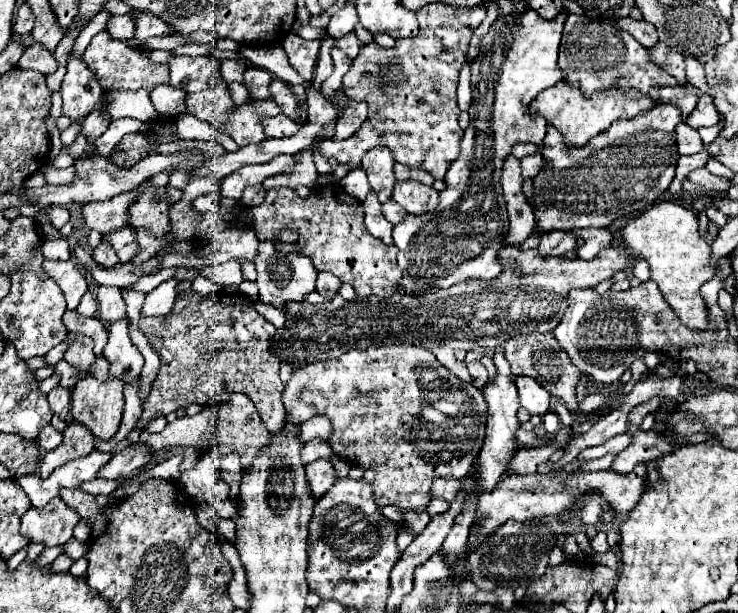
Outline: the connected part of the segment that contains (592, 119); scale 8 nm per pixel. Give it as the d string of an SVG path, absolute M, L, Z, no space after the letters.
M561 80L559 84L543 90L531 104L531 112L545 116L549 124L553 124L565 138L569 146L583 146L593 136L605 132L611 122L621 118L633 118L643 110L649 110L653 106L653 100L649 96L643 96L643 102L633 102L635 98L641 98L639 92L621 92L619 88L609 88L603 92L593 92L589 98L583 96L579 90L579 84L569 84L567 80Z

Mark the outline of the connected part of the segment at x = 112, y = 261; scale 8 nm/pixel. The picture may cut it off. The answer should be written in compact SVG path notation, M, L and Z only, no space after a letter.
M105 240L95 248L93 260L95 260L101 268L111 268L111 266L117 266L117 264L119 264L119 258L117 258L115 250L113 250Z

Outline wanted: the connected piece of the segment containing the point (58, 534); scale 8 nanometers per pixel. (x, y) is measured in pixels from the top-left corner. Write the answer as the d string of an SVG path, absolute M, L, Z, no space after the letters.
M53 498L43 510L31 507L27 514L23 514L21 534L31 542L57 546L73 538L73 528L77 522L79 514L61 498Z

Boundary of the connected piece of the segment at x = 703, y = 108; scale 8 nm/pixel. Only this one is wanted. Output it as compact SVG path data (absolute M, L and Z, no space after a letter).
M685 84L685 88L687 88L689 92L691 92L691 90L695 90L695 92L697 92L697 96L699 96L697 108L687 116L687 120L685 120L685 122L687 122L691 128L717 126L717 124L719 124L719 112L715 110L711 96L709 96L709 94L705 94L705 92L701 92L701 90L697 90L697 88L695 88L695 86L691 86L691 84Z

